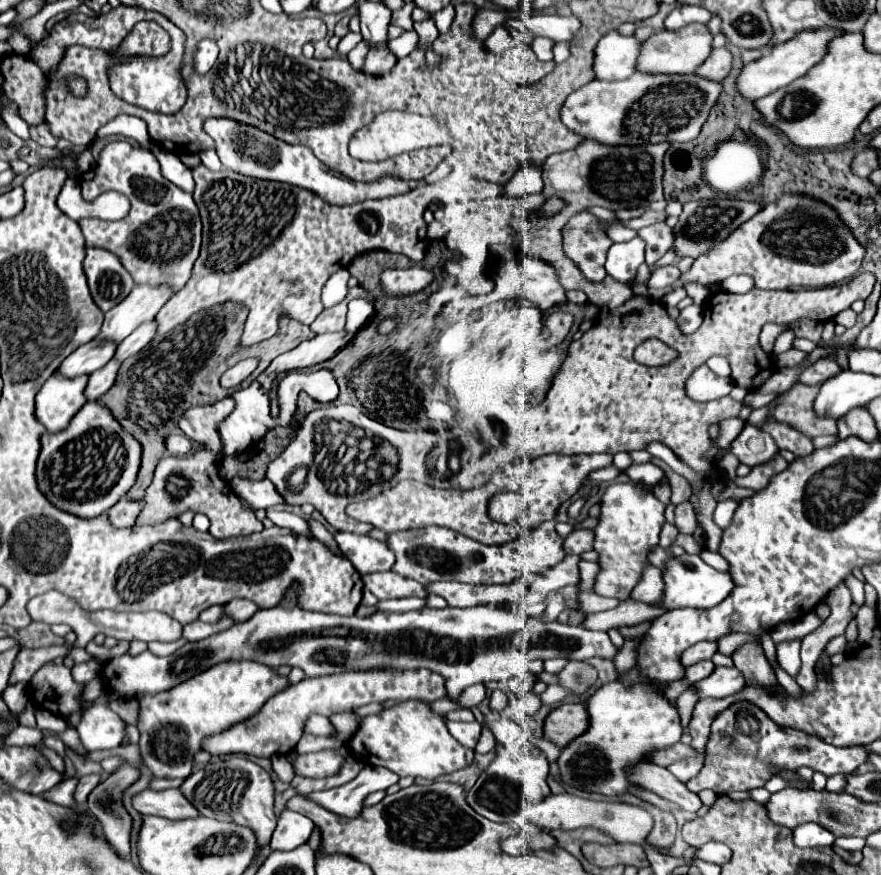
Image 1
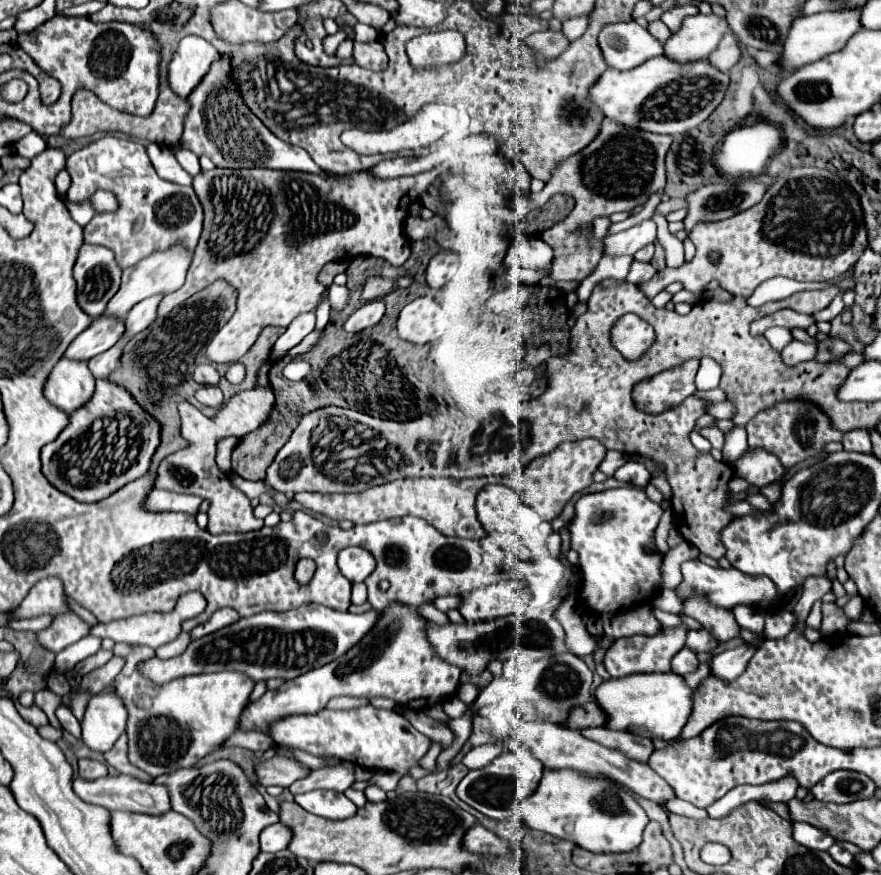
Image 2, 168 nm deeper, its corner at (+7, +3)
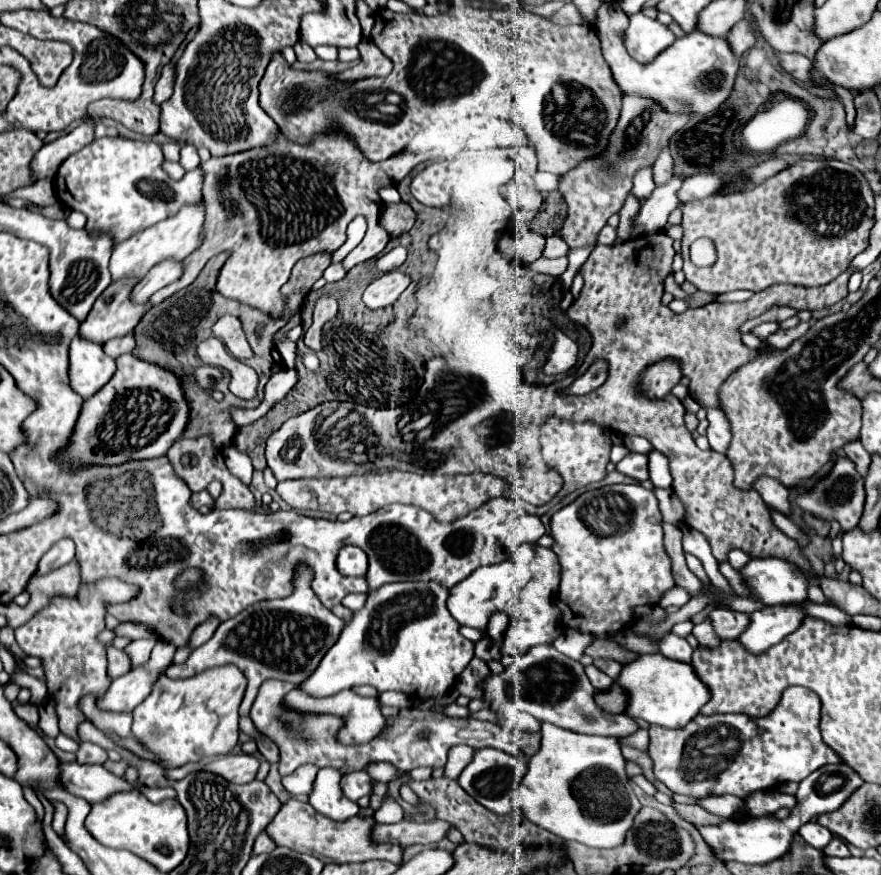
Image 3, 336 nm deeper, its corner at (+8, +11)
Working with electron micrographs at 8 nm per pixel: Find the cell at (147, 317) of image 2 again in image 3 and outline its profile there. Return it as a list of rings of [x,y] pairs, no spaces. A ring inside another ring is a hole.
[[[161,261],[159,265],[155,265],[131,291],[131,301],[135,303],[147,303],[149,297],[163,289],[165,285],[177,281],[183,273],[183,265],[177,261]]]

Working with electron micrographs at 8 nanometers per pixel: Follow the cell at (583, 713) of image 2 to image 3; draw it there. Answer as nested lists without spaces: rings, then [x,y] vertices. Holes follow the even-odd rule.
[[[613,685],[607,691],[597,691],[595,693],[595,703],[605,711],[605,713],[623,713],[625,711],[625,693],[619,685]]]

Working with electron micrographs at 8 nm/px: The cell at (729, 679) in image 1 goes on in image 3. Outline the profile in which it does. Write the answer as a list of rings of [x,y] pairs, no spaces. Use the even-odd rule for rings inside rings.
[[[799,605],[765,607],[749,615],[749,625],[737,641],[747,647],[749,653],[763,653],[793,633],[803,617],[805,613],[799,609]]]

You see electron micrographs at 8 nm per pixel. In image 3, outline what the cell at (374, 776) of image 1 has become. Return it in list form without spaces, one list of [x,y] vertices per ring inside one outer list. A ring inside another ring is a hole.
[[[323,767],[317,773],[313,791],[309,793],[309,805],[313,805],[321,815],[333,821],[345,821],[359,813],[359,805],[345,797],[339,785],[341,773],[331,767]]]

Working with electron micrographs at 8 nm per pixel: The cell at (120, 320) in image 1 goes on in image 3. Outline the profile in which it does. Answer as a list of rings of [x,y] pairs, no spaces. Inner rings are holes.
[[[187,205],[183,207],[177,215],[169,217],[167,221],[161,221],[159,225],[153,225],[137,235],[133,235],[131,239],[119,243],[115,249],[113,249],[113,255],[111,255],[111,263],[109,263],[109,271],[111,271],[111,277],[117,281],[117,279],[123,279],[123,277],[135,277],[135,279],[141,279],[145,277],[147,271],[151,271],[159,261],[163,259],[171,259],[171,261],[183,261],[183,257],[187,257],[189,253],[193,253],[199,243],[201,243],[201,229],[203,229],[203,219],[205,219],[205,209],[203,205],[199,207],[193,207],[193,205]]]

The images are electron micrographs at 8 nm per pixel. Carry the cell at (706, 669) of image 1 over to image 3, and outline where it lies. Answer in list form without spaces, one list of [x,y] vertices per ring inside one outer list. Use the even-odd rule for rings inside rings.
[[[667,633],[661,643],[659,643],[659,651],[669,657],[669,659],[675,659],[675,661],[683,661],[683,663],[691,663],[691,645],[683,639],[683,637],[677,637],[675,633]]]

